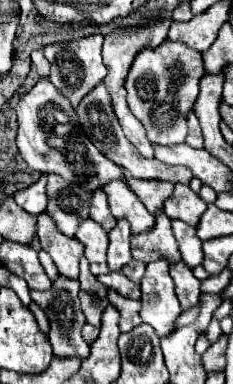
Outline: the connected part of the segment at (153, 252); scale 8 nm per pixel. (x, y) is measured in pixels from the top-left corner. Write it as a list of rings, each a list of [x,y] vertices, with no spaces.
[[[159,209],[155,213],[153,229],[131,235],[131,253],[133,253],[133,259],[143,263],[149,263],[159,257],[165,257],[169,263],[173,263],[173,259],[177,261],[181,259],[177,251],[177,241],[173,239],[173,233],[171,233],[171,221],[165,215],[165,211]]]

